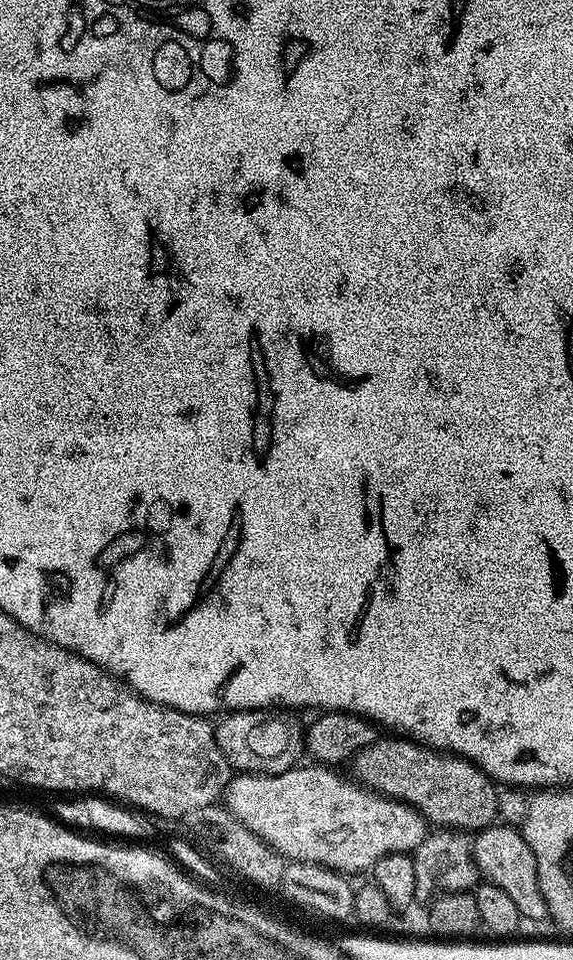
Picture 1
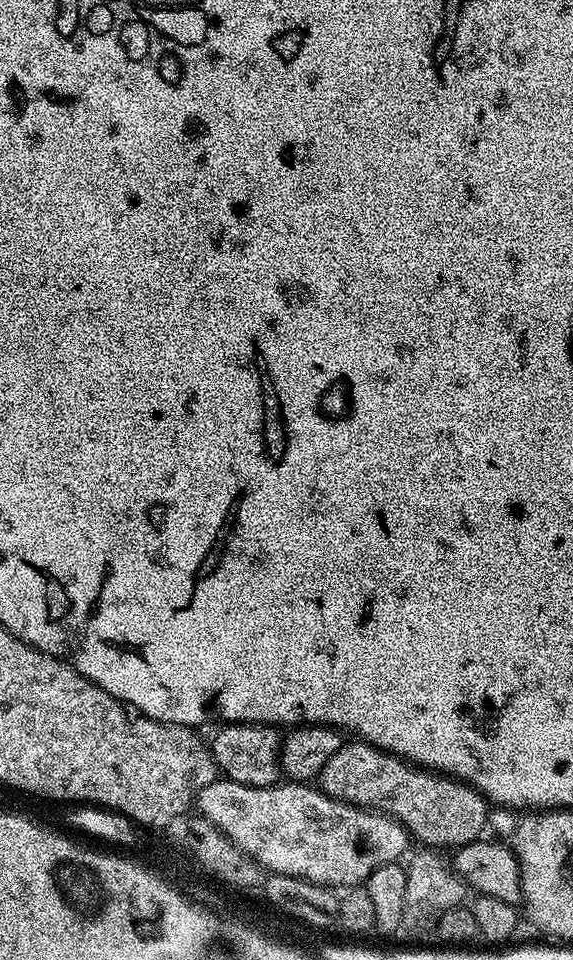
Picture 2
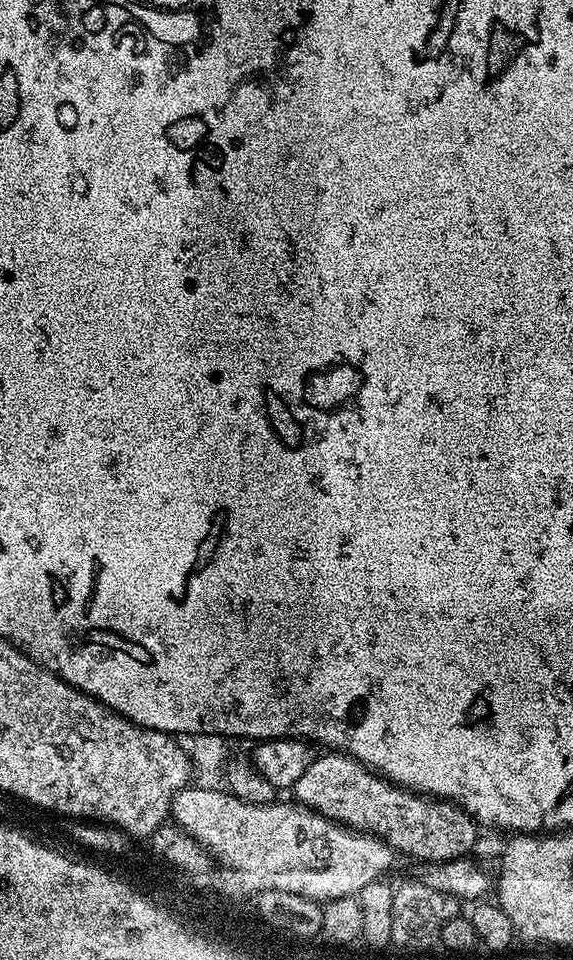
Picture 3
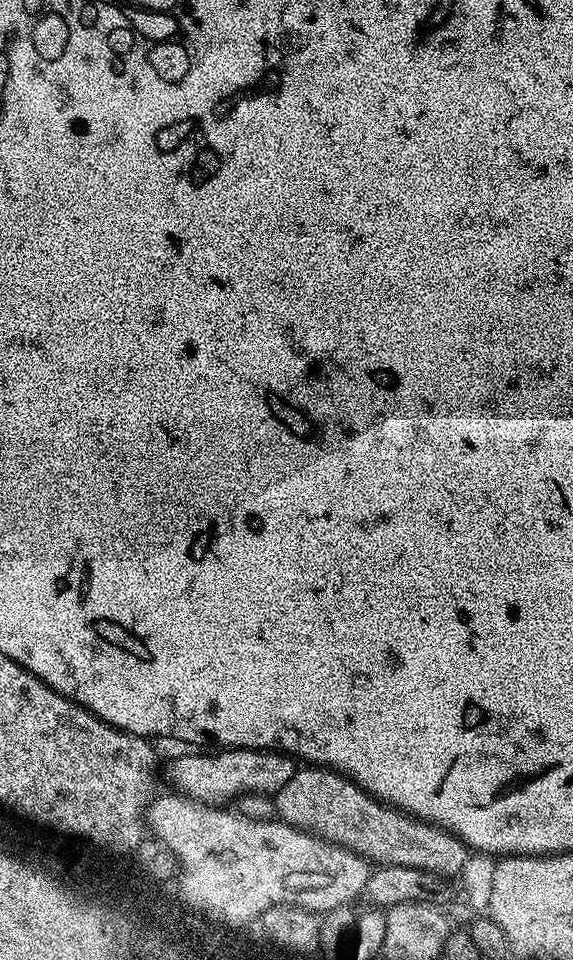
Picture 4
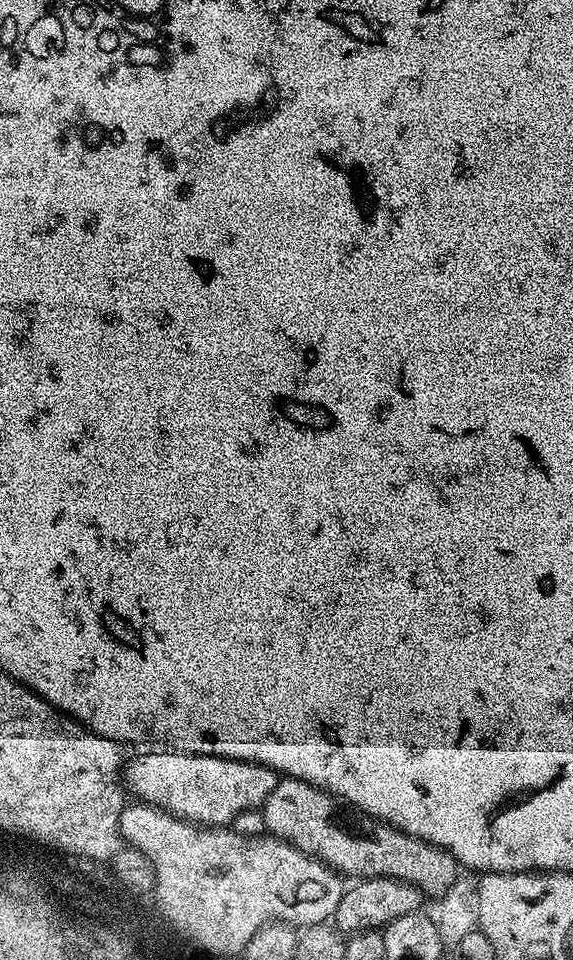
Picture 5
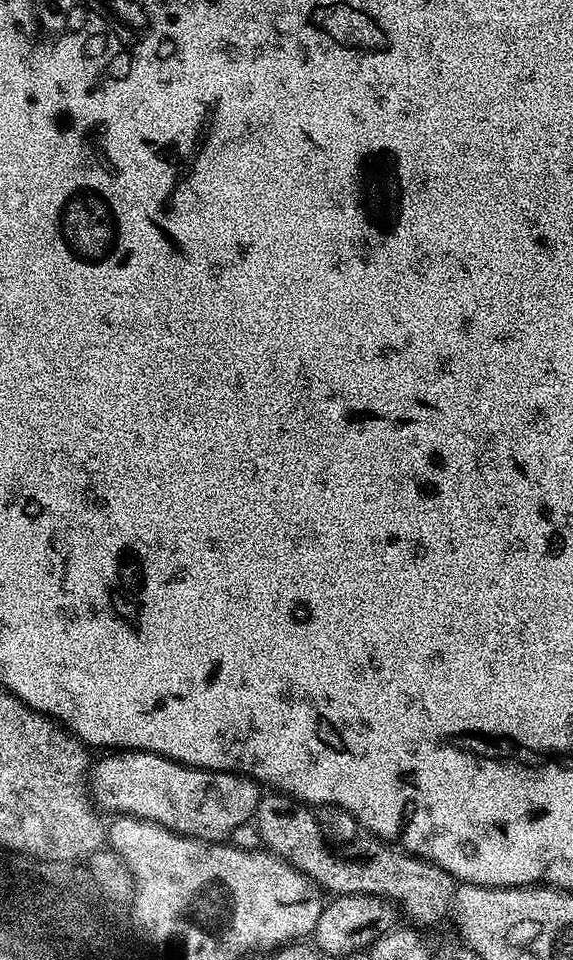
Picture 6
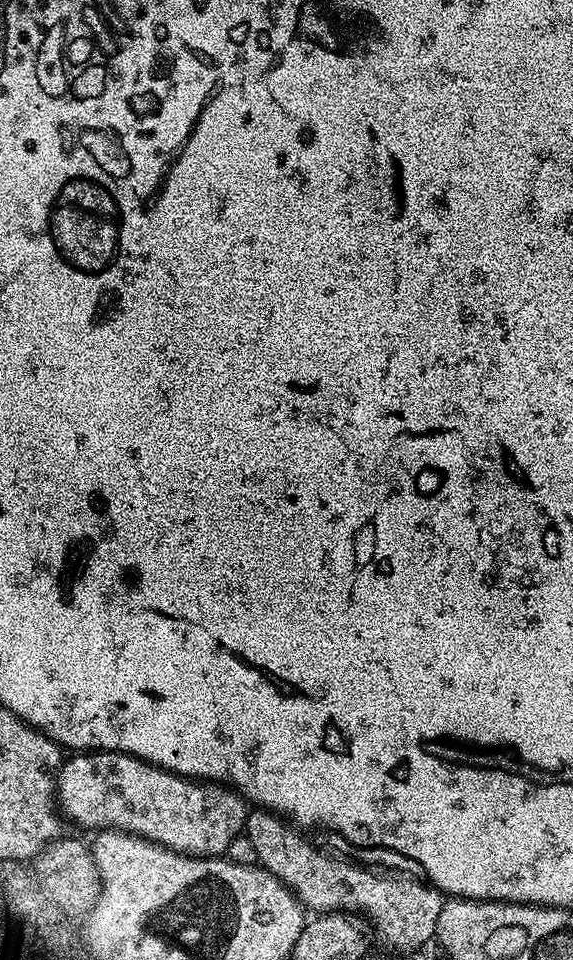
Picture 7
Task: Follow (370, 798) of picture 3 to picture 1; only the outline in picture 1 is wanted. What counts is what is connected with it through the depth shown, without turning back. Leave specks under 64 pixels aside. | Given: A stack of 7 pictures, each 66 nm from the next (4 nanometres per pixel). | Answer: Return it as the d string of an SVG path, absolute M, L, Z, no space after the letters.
M377 738L352 757L351 775L359 783L382 796L389 796L391 800L404 801L416 809L429 825L444 830L463 830L472 834L497 823L496 811L500 808L500 800L496 797L498 788L480 765L471 764L461 756L441 754L407 738L392 739L396 740Z

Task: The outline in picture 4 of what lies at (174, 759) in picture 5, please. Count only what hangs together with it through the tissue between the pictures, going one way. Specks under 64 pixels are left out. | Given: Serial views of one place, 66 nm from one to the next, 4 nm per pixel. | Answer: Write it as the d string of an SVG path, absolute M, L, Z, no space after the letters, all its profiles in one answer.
M233 748L231 750L220 750L217 751L217 756L180 756L172 765L168 768L168 780L173 784L175 791L179 795L187 796L189 800L194 800L202 804L211 804L213 806L224 806L229 802L227 800L235 801L237 798L244 796L248 793L256 793L258 795L264 795L269 797L275 797L278 790L282 790L282 786L286 786L286 782L290 782L290 778L294 778L298 764L293 757L283 752L273 752L271 750L265 750L262 748Z

